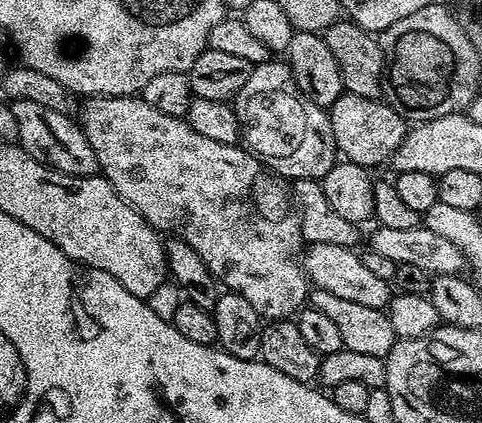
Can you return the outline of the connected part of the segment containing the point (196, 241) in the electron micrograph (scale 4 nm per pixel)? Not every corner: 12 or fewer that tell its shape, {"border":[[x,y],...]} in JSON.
{"border":[[142,97],[77,118],[99,170],[265,320],[304,309],[288,179]]}

